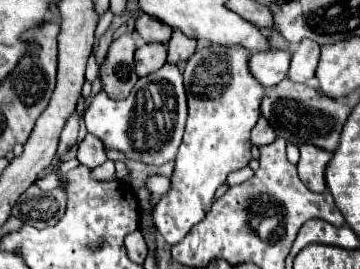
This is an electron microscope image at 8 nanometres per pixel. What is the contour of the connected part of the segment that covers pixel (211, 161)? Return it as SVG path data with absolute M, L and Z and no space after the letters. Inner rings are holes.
M207 45L199 47L187 61L183 77L189 117L171 177L173 187L153 209L155 227L171 245L179 243L205 217L217 187L225 183L227 175L251 161L249 133L261 115L265 87L251 75L249 55L251 51L241 45Z

